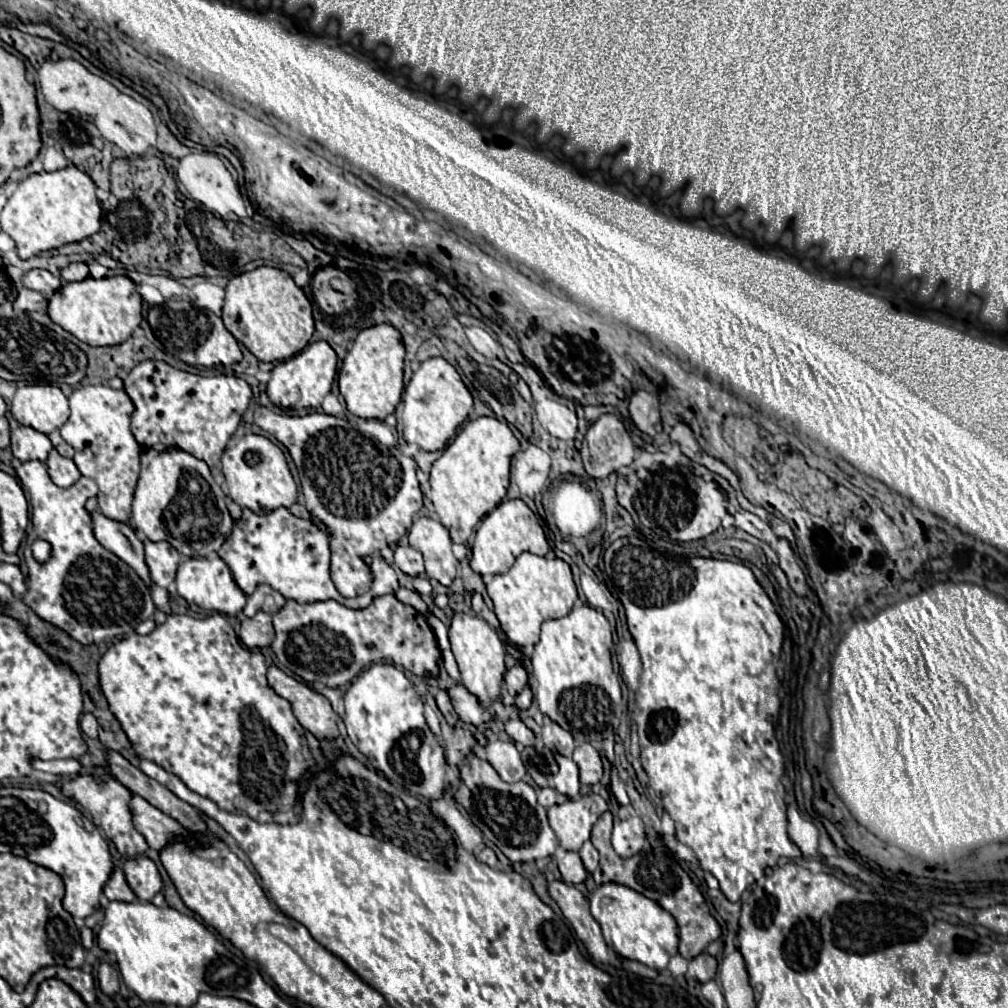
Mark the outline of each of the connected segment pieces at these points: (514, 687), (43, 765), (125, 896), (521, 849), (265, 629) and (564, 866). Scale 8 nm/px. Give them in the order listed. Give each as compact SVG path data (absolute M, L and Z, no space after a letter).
M515 664L511 670L507 670L505 686L507 686L507 692L511 696L517 696L523 690L525 684L527 684L527 672L525 672L525 668L521 664Z
M33 760L33 768L41 770L41 772L49 772L49 774L67 774L73 776L81 770L81 762L79 760L51 760L51 762L43 762L43 760Z
M115 864L115 872L111 876L111 880L107 882L105 886L105 896L109 900L119 900L119 902L135 902L137 896L135 892L131 892L131 886L127 884L125 876L123 876L123 870L119 868L119 864Z
M477 756L465 758L465 774L461 786L455 794L455 800L467 810L471 822L485 830L491 830L491 842L511 860L527 862L551 856L557 848L557 836L549 826L547 810L537 802L535 790L527 782L507 784L499 780L499 774L491 768L489 762L479 760Z
M257 612L253 618L241 620L241 640L247 648L265 648L273 642L275 630L271 624L271 614Z
M557 850L557 864L559 872L563 876L563 882L567 884L579 884L587 878L587 870L583 868L583 860L579 860L577 852L567 852L567 850Z

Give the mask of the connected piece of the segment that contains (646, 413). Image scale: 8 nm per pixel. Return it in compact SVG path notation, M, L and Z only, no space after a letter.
M639 390L631 396L629 414L631 414L631 420L635 422L635 426L649 436L655 436L663 430L661 414L659 414L659 400L657 400L657 396L653 396L645 390Z

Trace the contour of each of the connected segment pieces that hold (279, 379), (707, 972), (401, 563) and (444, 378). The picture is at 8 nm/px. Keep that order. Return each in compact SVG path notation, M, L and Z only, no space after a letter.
M319 340L319 342L305 346L293 358L279 362L271 370L271 380L267 384L267 396L271 398L273 404L281 408L291 408L291 410L317 408L321 406L323 398L331 392L335 374L337 374L337 354L327 342Z
M701 952L699 956L695 956L689 962L689 970L687 970L689 978L697 978L699 982L707 982L707 980L713 980L715 974L717 974L717 960L707 952Z
M399 546L395 550L395 564L409 576L421 576L421 578L427 578L425 576L425 566L423 566L423 556L411 548L411 546Z
M429 358L413 372L413 378L403 392L403 438L427 452L441 450L465 422L471 406L473 396L459 372L445 358Z

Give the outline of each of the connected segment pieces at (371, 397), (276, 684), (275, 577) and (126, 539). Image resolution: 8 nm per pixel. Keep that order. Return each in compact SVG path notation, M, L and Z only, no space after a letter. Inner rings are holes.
M377 324L361 330L355 338L353 348L347 352L339 370L339 392L345 398L347 410L359 418L385 420L387 414L395 412L405 387L405 346L401 334L391 324Z
M271 666L267 672L267 680L271 688L293 704L293 712L301 726L309 730L319 740L335 740L339 738L339 716L331 708L331 702L309 688L307 684L287 676L277 666Z
M245 508L245 510L243 510L243 516L241 516L241 518L239 518L239 520L235 522L235 528L233 528L233 532L231 532L231 536L229 536L229 538L227 538L225 542L223 542L223 546L219 548L219 556L221 556L221 558L223 558L225 562L227 562L227 566L229 566L229 568L231 568L231 572L233 572L233 578L235 578L235 582L237 582L237 586L239 586L239 588L241 588L241 590L243 590L245 594L251 594L251 592L255 590L255 586L257 586L257 584L269 584L271 588L275 588L277 592L281 592L281 594L283 594L285 598L291 598L291 600L295 600L295 602L301 602L301 604L303 604L303 602L315 602L315 600L337 600L337 602L341 602L341 604L345 604L345 606L349 606L349 608L365 608L365 606L369 606L369 604L371 604L371 600L373 600L375 596L383 596L383 594L393 594L393 592L395 592L395 590L399 588L399 582L397 582L397 574L395 574L395 570L393 570L393 568L391 568L391 566L389 566L389 564L387 564L387 562L385 562L385 560L383 560L381 556L375 556L375 558L373 558L373 584L371 584L371 588L369 588L369 590L367 590L367 592L365 592L363 596L355 596L355 598L345 598L345 596L341 596L341 594L339 594L339 590L335 588L335 584L333 584L333 580L331 580L331 550L329 550L329 538L327 538L327 534L325 534L325 532L321 532L321 530L319 530L319 528L317 528L317 526L315 526L313 522L309 522L309 520L301 520L301 518L297 518L297 516L293 516L293 514L291 514L291 512L287 510L287 508L277 508L277 510L273 510L273 512L269 512L269 514L263 514L263 516L259 516L259 514L255 514L255 512L251 512L251 510L247 510L247 508ZM383 564L385 564L385 566L389 566L389 578L379 578L379 572L381 572L381 566L383 566Z
M91 512L91 518L95 524L95 538L125 564L135 568L139 578L151 586L151 576L147 576L147 564L143 560L143 542L137 538L135 530L127 522L107 520L101 512Z

